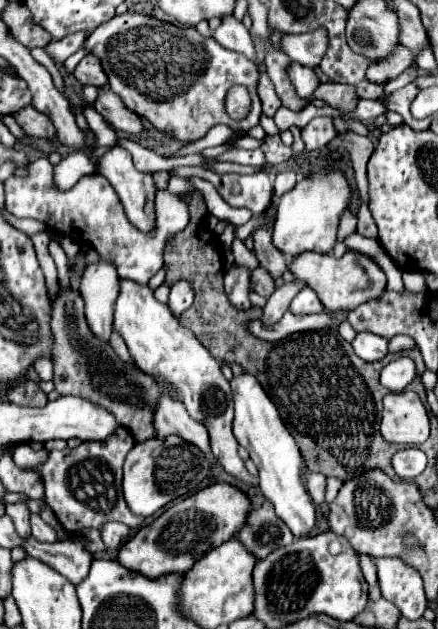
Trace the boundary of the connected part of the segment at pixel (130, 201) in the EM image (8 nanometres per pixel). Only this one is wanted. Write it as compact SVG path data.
M114 147L112 151L108 151L102 159L100 159L100 173L110 181L110 185L116 189L122 205L124 205L124 213L128 217L128 221L142 233L150 233L156 225L156 211L154 211L154 199L156 199L156 183L154 183L154 173L144 173L138 171L132 163L132 155L122 149L122 147Z

